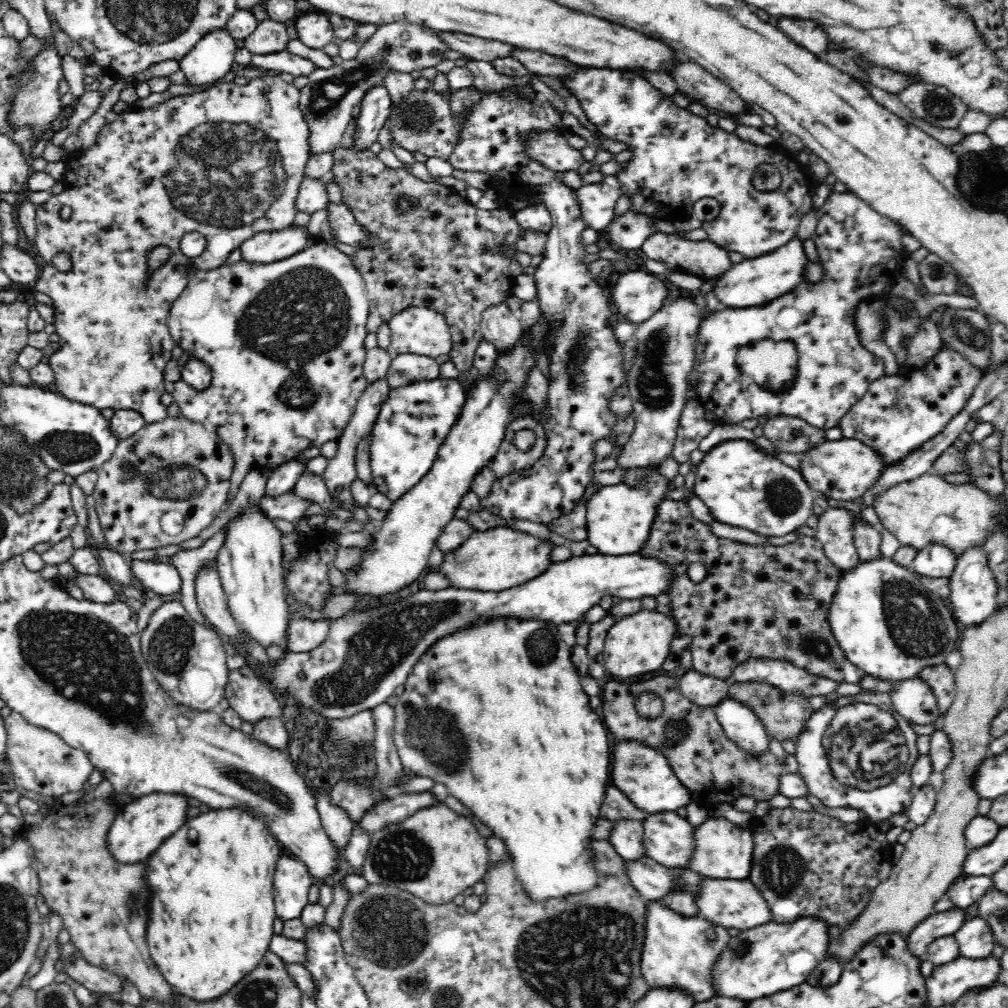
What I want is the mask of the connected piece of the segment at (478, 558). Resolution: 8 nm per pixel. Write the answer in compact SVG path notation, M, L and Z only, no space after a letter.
M496 527L482 532L475 530L456 550L444 553L439 572L458 588L476 588L484 592L508 590L544 574L551 564L556 563L551 557L553 547L548 538L538 538L515 528Z

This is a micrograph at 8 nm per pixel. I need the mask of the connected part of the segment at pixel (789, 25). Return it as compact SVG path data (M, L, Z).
M782 18L778 20L778 28L792 38L796 45L812 52L812 54L819 55L828 48L828 40L826 34L812 24L812 20L792 20L792 18Z

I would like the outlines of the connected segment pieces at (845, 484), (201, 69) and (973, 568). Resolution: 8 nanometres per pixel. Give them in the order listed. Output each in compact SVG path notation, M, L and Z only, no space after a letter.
M842 438L836 441L826 441L812 447L802 456L801 473L806 482L817 492L836 500L854 501L870 490L879 481L880 475L890 464L885 464L885 458L871 446L856 438Z
M228 28L208 32L178 61L179 68L189 84L212 84L232 70L237 43Z
M972 544L964 548L964 552L957 557L956 566L949 579L951 593L947 602L961 627L984 622L998 607L997 582L982 544Z

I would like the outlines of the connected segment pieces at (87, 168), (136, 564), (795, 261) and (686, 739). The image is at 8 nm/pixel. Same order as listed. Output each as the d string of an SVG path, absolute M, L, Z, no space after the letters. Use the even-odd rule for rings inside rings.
M268 73L265 77L249 79L249 83L245 86L238 86L238 84L233 81L227 81L227 83L218 83L213 87L207 88L201 92L197 92L190 95L179 95L177 97L171 97L169 100L164 101L162 103L156 103L149 108L140 108L134 109L130 107L128 110L121 112L116 116L116 120L111 122L106 122L104 126L101 128L100 132L98 132L96 137L96 142L94 145L91 145L88 148L80 148L80 150L69 154L64 162L65 162L65 171L61 181L64 185L64 190L58 195L52 195L46 202L43 202L40 205L36 205L36 236L35 236L35 244L36 248L41 258L43 259L43 267L38 274L38 278L35 281L35 288L37 292L44 292L44 294L48 294L50 298L53 300L53 308L55 312L55 321L53 325L56 327L56 334L59 336L59 344L60 348L58 350L52 350L50 352L50 356L48 357L48 366L52 368L52 373L54 374L54 388L58 391L59 396L64 396L64 399L70 400L72 402L76 402L78 404L84 404L85 406L92 406L97 410L102 411L103 409L112 409L113 411L120 410L132 410L134 412L138 412L139 415L142 415L144 421L147 424L158 424L162 420L166 420L168 418L167 410L168 408L164 406L161 402L161 396L165 394L165 384L164 384L164 370L168 361L172 360L172 348L174 348L174 339L171 337L167 318L169 317L169 312L171 311L172 304L175 303L175 300L180 296L181 291L186 287L186 281L188 280L186 277L186 273L184 273L184 266L186 264L194 264L198 270L212 270L218 268L225 264L226 259L230 256L231 252L238 249L239 246L249 238L252 238L256 233L259 232L270 232L270 231L281 231L284 228L288 228L292 225L292 221L294 220L294 215L296 214L296 207L294 207L294 200L296 200L296 194L298 194L298 188L303 181L304 176L304 167L306 167L308 158L311 156L310 147L308 147L308 124L304 121L303 112L300 111L300 91L298 88L294 87L293 84L285 82L280 79L279 74L277 73ZM62 208L69 208L69 214L66 217L60 215L60 210ZM186 232L199 232L206 239L206 246L203 252L197 257L188 257L184 255L180 251L180 240ZM156 246L168 246L172 251L171 258L152 272L148 272L148 260L146 256L148 256L148 252L152 250L152 248L156 248ZM58 252L68 252L70 254L70 258L72 259L72 268L68 272L60 272L58 271L54 265L52 265L52 258L58 254Z
M132 560L131 572L146 589L154 591L157 595L181 592L181 576L178 569L162 560Z
M792 238L788 244L772 250L756 258L745 258L738 264L733 264L716 280L715 294L720 300L720 307L750 308L765 305L775 298L795 291L806 281L807 263L810 262L802 241Z
M657 673L644 677L642 682L626 682L624 680L610 679L600 686L602 697L602 718L604 726L615 740L638 740L644 744L658 749L667 758L668 765L680 782L692 793L693 799L700 801L702 805L713 806L714 804L726 803L732 805L737 798L752 796L756 802L769 801L780 792L780 777L784 773L784 766L778 757L771 751L766 750L762 754L750 754L733 740L730 740L722 730L713 706L700 706L686 698L679 687L679 682L673 674ZM640 692L655 692L662 698L664 703L663 713L654 720L640 717L634 709L634 698Z

